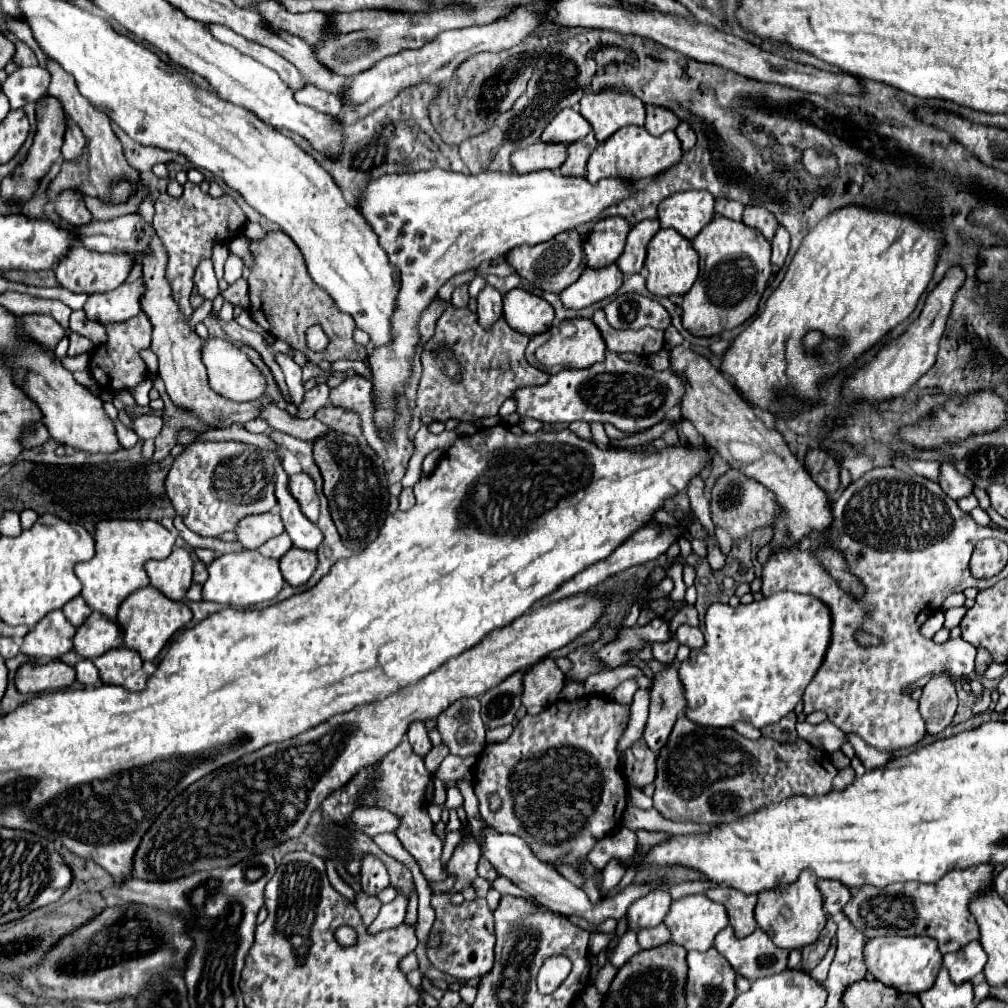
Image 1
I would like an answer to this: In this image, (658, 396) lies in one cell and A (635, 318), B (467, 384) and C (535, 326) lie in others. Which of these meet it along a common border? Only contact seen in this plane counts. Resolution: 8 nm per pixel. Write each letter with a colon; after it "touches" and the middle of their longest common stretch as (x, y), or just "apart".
A: apart
B: touches (531, 385)
C: apart

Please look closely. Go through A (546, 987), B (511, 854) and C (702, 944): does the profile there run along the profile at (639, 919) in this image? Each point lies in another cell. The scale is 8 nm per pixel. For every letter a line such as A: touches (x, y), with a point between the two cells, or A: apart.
A: apart
B: touches (638, 898)
C: touches (667, 913)

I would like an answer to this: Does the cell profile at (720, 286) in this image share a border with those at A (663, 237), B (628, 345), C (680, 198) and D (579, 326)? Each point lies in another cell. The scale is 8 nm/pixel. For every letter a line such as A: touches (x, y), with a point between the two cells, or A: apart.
A: touches (698, 266)
B: apart
C: touches (703, 227)
D: apart

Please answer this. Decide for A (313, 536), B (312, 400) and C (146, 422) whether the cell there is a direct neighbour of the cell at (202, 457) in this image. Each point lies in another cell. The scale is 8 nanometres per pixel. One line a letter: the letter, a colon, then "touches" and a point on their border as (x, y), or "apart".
A: touches (274, 484)
B: apart
C: apart

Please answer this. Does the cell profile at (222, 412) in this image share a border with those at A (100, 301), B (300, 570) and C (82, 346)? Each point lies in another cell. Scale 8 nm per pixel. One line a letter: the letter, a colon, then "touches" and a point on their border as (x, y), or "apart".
A: touches (143, 293)
B: apart
C: apart

